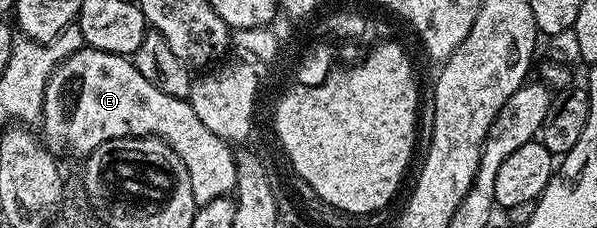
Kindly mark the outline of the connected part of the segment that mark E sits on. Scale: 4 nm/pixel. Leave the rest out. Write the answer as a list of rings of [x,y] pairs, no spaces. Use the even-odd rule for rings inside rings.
[[[85,45],[63,59],[46,85],[43,123],[42,138],[49,148],[57,152],[77,151],[80,157],[111,139],[153,135],[170,145],[182,165],[186,165],[197,208],[231,196],[236,190],[237,152],[231,151],[230,143],[206,129],[188,99],[170,97],[170,93],[154,89],[154,85],[138,73],[131,58],[123,55]]]

